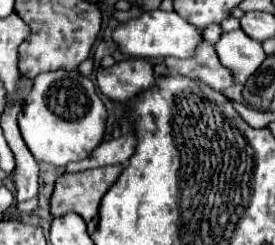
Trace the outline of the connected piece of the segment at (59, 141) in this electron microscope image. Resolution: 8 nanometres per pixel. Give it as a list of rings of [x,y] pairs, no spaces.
[[[53,70],[39,74],[31,94],[25,98],[23,112],[19,114],[19,130],[27,148],[37,162],[53,166],[65,166],[89,156],[103,140],[105,124],[107,108],[91,78],[79,74],[79,70]]]

